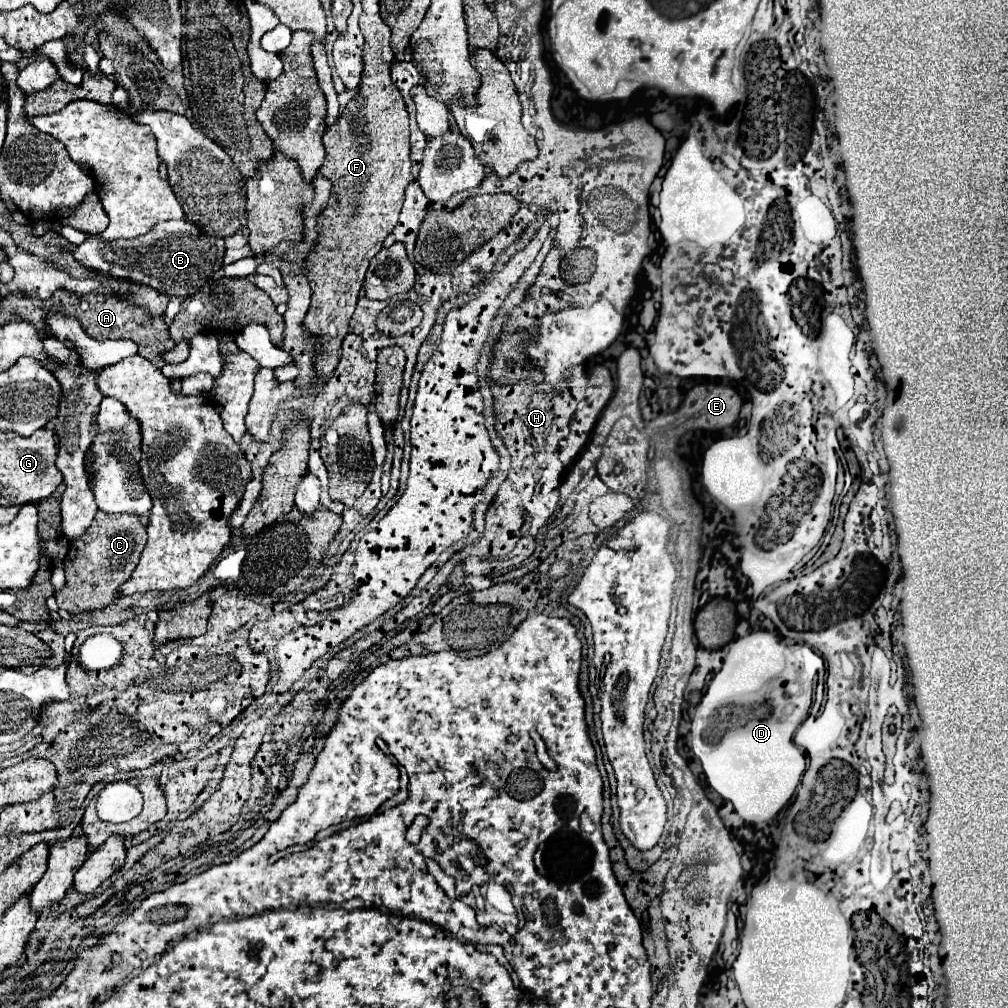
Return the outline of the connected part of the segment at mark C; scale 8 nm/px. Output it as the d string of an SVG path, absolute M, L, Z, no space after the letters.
M98 509L88 531L84 531L76 543L70 543L64 559L66 585L54 595L58 607L68 613L80 613L110 605L118 597L118 585L132 575L134 565L146 545L146 537L146 527L140 523L138 515L108 515Z

